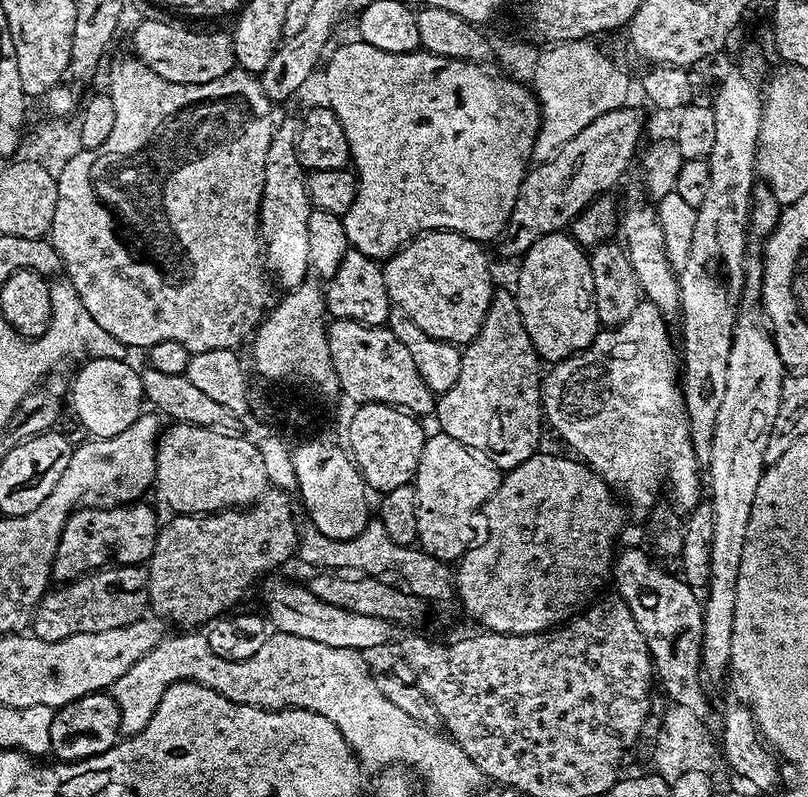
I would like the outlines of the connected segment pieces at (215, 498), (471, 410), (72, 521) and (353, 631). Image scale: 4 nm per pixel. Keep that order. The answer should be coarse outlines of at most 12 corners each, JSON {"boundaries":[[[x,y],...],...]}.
{"boundaries":[[[173,423],[155,487],[176,514],[246,508],[269,491],[255,443]],[[493,291],[439,431],[501,470],[535,456],[542,361]],[[148,502],[68,514],[52,580],[152,556]],[[272,580],[275,631],[367,653],[397,639],[386,618],[322,602],[311,587]]]}

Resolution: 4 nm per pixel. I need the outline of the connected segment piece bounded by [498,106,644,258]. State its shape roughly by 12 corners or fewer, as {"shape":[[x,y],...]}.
{"shape":[[602,114],[525,172],[498,240],[523,257],[627,174],[643,114]]}

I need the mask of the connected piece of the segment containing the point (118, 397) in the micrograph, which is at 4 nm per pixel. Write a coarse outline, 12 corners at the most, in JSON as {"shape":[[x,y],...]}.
{"shape":[[88,358],[70,410],[89,437],[122,434],[146,401],[127,359]]}

